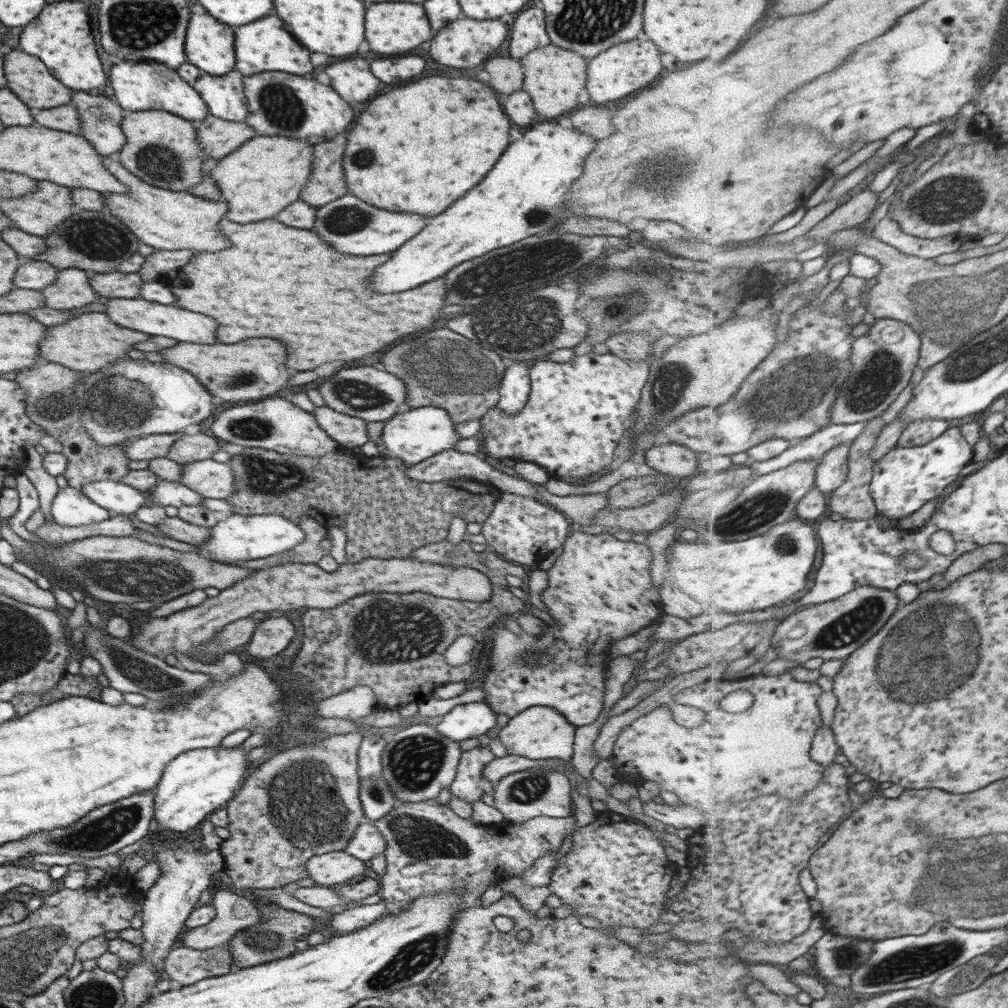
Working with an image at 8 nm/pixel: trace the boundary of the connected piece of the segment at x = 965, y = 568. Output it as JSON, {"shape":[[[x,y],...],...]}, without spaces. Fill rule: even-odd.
{"shape":[[[987,544],[973,552],[965,552],[963,556],[958,556],[957,560],[949,566],[949,570],[944,573],[945,584],[953,583],[963,575],[976,571],[987,561],[999,560],[1005,550],[1003,544]]]}

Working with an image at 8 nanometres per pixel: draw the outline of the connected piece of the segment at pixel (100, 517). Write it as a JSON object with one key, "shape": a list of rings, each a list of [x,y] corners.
{"shape":[[[60,488],[51,500],[49,514],[60,526],[75,527],[108,520],[108,511],[91,503],[80,490]]]}

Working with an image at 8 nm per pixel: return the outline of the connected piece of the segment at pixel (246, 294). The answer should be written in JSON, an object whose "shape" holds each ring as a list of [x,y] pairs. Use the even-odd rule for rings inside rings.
{"shape":[[[226,218],[219,221],[219,232],[229,240],[229,246],[219,252],[199,252],[177,270],[177,282],[171,286],[175,298],[173,306],[211,316],[217,322],[217,343],[227,344],[245,338],[273,338],[285,346],[285,366],[293,370],[313,370],[325,362],[359,360],[375,350],[381,350],[395,342],[399,336],[415,330],[429,328],[433,312],[445,305],[443,278],[427,282],[415,290],[399,294],[365,294],[363,278],[369,276],[371,268],[379,266],[387,256],[341,256],[325,246],[317,234],[309,230],[297,230],[273,219],[237,224]]]}

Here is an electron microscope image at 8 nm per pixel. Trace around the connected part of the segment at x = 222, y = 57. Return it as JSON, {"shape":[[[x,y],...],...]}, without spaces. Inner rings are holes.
{"shape":[[[199,6],[191,8],[191,16],[189,16],[183,44],[185,61],[193,64],[195,68],[199,68],[201,73],[209,74],[209,76],[223,76],[229,70],[234,69],[233,28],[215,22],[215,18],[207,16],[207,14],[203,14],[203,10],[201,12],[199,10],[201,10]]]}

